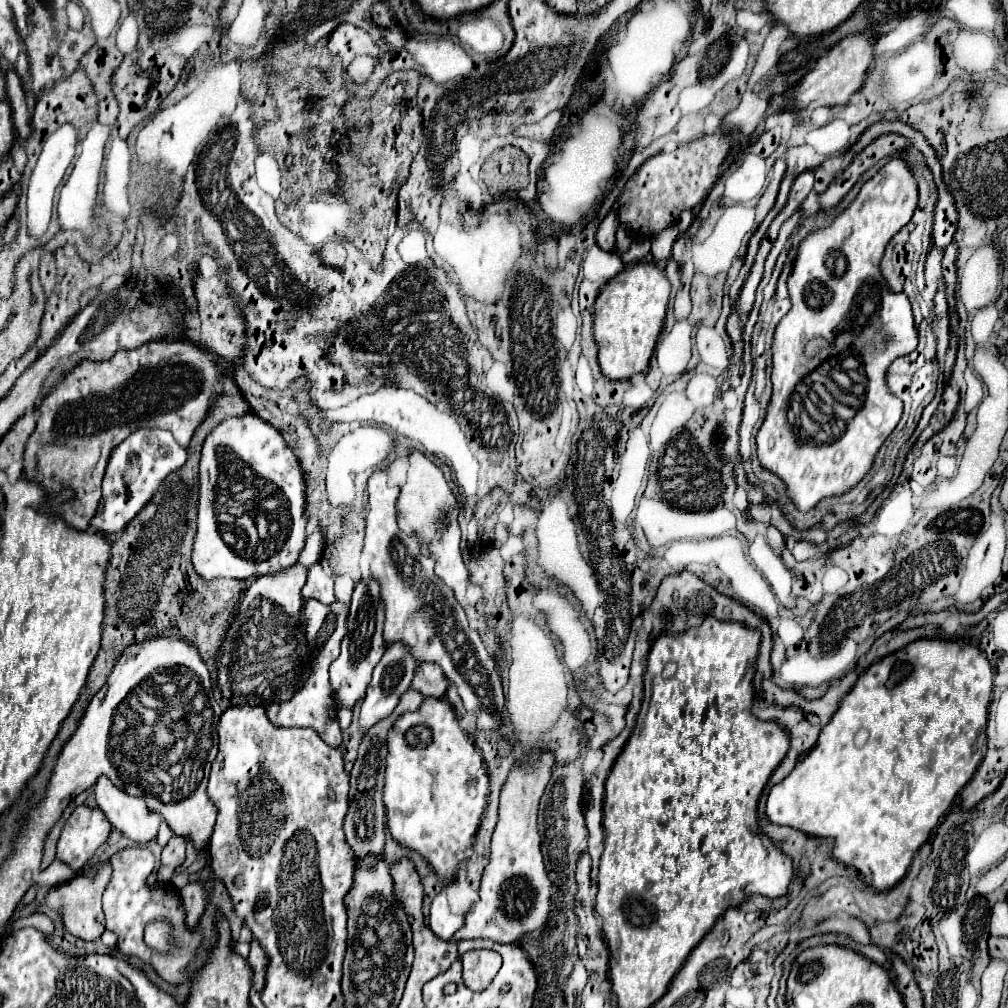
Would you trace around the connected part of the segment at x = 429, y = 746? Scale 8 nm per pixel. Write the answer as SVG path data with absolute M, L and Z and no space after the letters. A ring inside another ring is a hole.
M424 698L418 710L402 714L388 734L386 756L386 784L382 800L386 806L388 830L392 838L410 850L420 852L440 878L456 878L464 866L466 850L472 846L476 828L488 802L488 770L472 736L464 732L452 706L444 698Z

